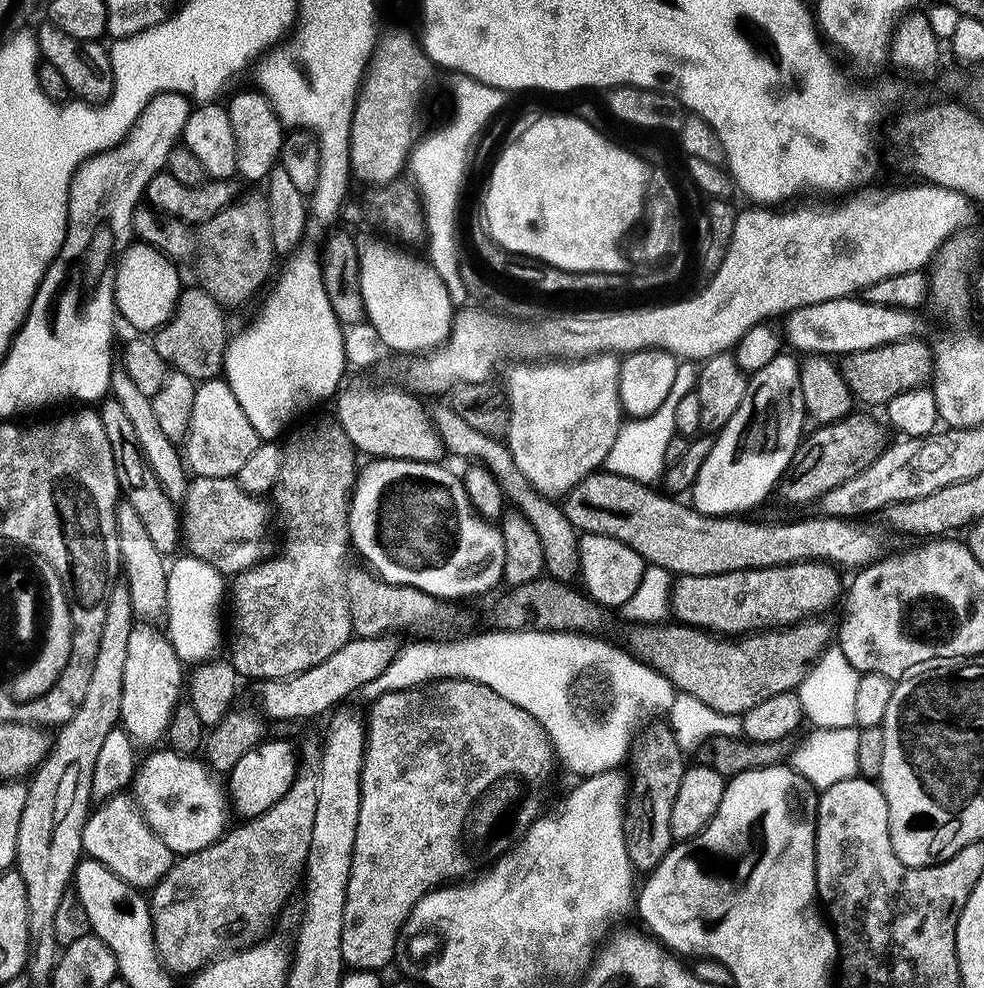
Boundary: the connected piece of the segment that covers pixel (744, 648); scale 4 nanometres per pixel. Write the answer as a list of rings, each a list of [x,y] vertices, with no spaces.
[[[809,618],[782,628],[750,632],[739,639],[725,638],[719,634],[705,632],[703,628],[692,628],[679,622],[633,623],[629,628],[632,629],[625,634],[624,640],[622,639],[623,647],[637,660],[649,664],[655,672],[665,676],[677,693],[693,695],[712,710],[738,717],[743,717],[744,713],[758,706],[758,702],[766,702],[766,698],[774,694],[798,689],[809,669],[834,640],[833,625],[831,628],[824,618]]]

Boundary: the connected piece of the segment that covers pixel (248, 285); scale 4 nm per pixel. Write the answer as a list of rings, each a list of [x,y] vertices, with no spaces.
[[[252,192],[244,202],[230,203],[197,229],[194,262],[198,270],[197,283],[225,309],[246,303],[265,284],[277,256],[270,234],[269,206],[263,193]]]

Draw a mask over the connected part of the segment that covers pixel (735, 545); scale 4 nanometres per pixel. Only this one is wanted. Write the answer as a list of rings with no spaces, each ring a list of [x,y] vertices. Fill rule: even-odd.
[[[597,470],[591,472],[586,478],[582,478],[582,482],[578,482],[578,486],[574,486],[568,493],[562,497],[562,507],[566,518],[575,526],[577,533],[580,534],[598,534],[599,536],[609,536],[618,542],[622,542],[626,546],[630,546],[638,553],[644,561],[649,565],[657,568],[664,568],[667,572],[681,576],[713,576],[714,574],[726,574],[734,570],[746,570],[747,568],[777,568],[783,564],[796,564],[800,560],[823,560],[833,566],[839,566],[841,569],[852,568],[851,570],[859,570],[873,564],[875,560],[881,559],[880,552],[880,536],[872,528],[867,528],[867,523],[857,522],[852,518],[841,518],[839,516],[821,516],[813,515],[813,520],[792,520],[789,524],[755,524],[754,521],[748,520],[752,518],[729,518],[727,516],[703,516],[701,512],[689,506],[687,503],[679,504],[679,499],[673,498],[671,495],[665,494],[663,491],[655,492],[655,487],[638,482],[634,478],[626,478],[622,474],[614,474],[607,470]]]

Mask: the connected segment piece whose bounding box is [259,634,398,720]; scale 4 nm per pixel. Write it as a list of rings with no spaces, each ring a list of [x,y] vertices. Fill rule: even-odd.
[[[392,634],[353,638],[342,646],[342,650],[330,654],[326,662],[302,674],[282,680],[263,681],[259,687],[261,688],[259,711],[265,717],[270,716],[274,720],[308,720],[311,716],[322,715],[323,712],[331,713],[342,702],[339,700],[350,695],[355,688],[356,691],[363,689],[364,685],[378,678],[390,666],[391,660],[397,654],[396,640],[397,637]]]

